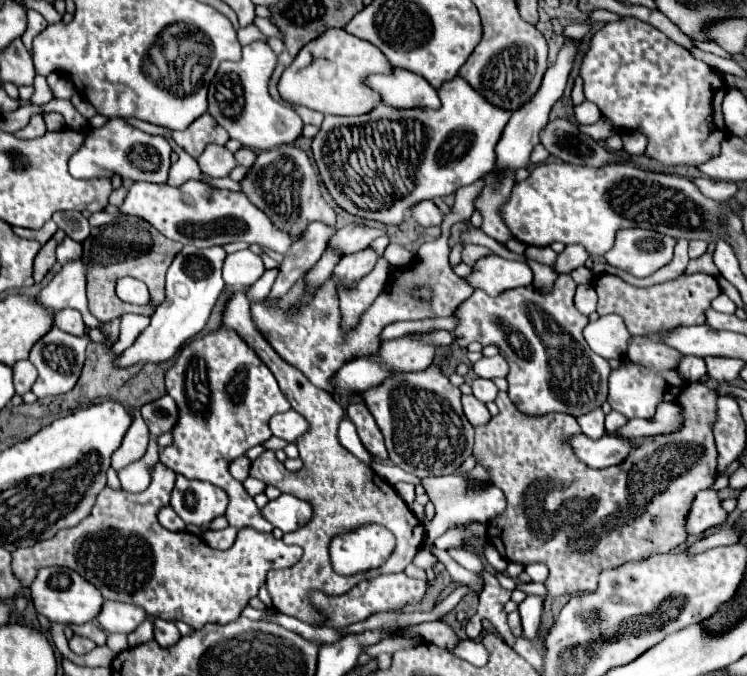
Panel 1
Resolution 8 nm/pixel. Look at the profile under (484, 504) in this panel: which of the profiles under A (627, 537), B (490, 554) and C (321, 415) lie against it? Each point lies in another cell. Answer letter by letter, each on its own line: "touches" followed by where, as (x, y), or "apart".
A: touches (506, 501)
B: apart
C: touches (424, 533)

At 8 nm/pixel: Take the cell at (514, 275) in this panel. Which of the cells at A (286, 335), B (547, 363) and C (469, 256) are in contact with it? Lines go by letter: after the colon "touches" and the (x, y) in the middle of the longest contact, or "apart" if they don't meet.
A: touches (467, 283)
B: touches (500, 293)
C: touches (481, 258)

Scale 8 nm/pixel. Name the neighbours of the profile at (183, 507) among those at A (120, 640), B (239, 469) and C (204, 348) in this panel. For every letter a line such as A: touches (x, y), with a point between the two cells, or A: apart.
A: apart
B: apart
C: touches (209, 483)

